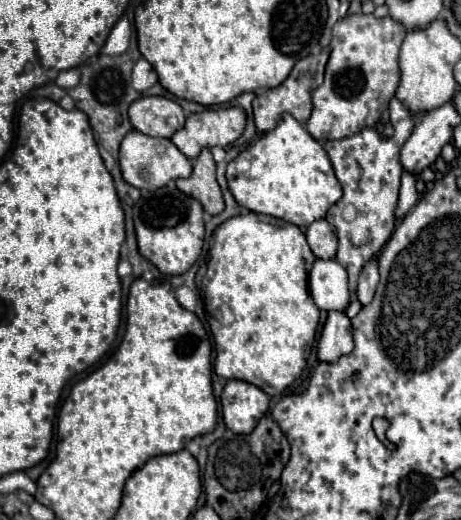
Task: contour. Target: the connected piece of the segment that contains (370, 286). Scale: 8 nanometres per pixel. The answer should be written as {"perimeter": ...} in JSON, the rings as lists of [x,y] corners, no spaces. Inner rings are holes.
{"perimeter":[[[371,259],[359,279],[359,287],[357,287],[357,299],[361,305],[369,305],[373,301],[375,289],[379,283],[379,271],[377,271],[377,259]]]}

